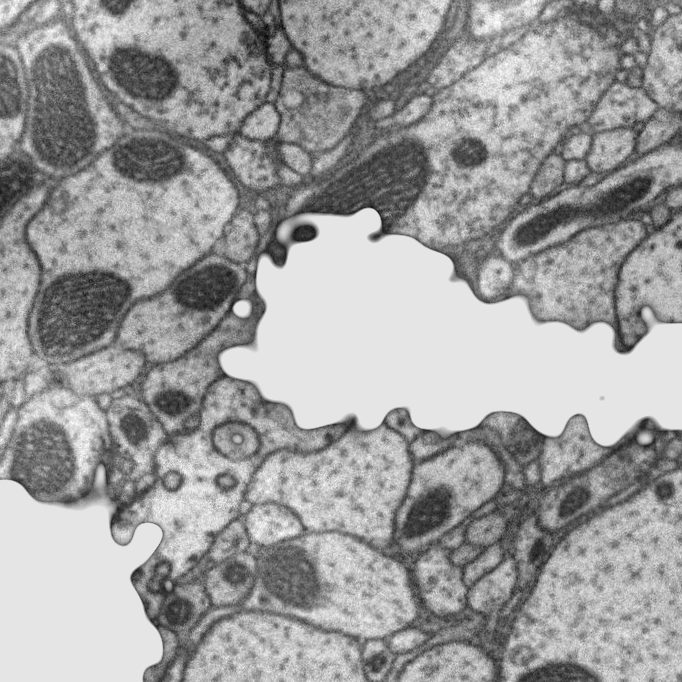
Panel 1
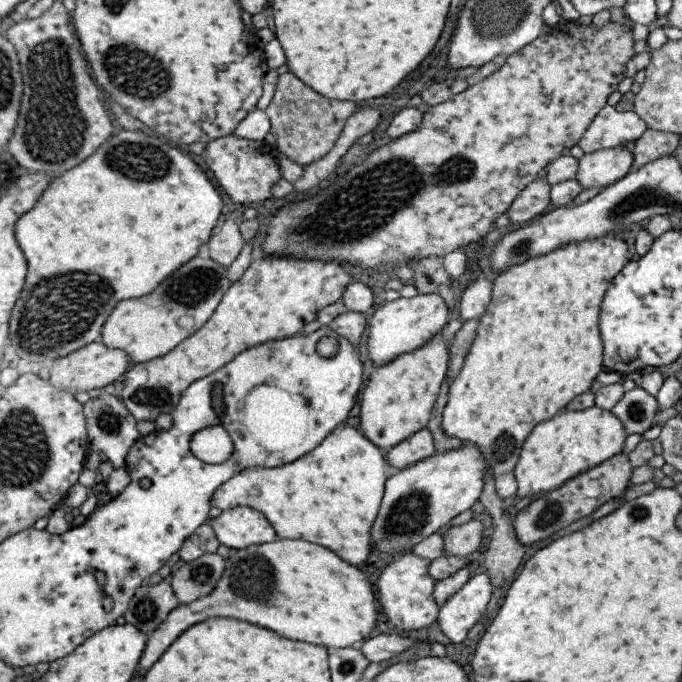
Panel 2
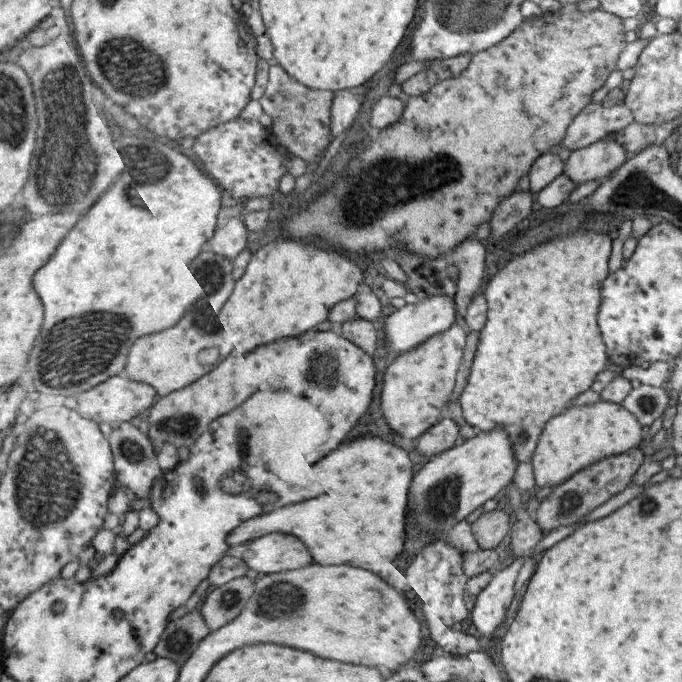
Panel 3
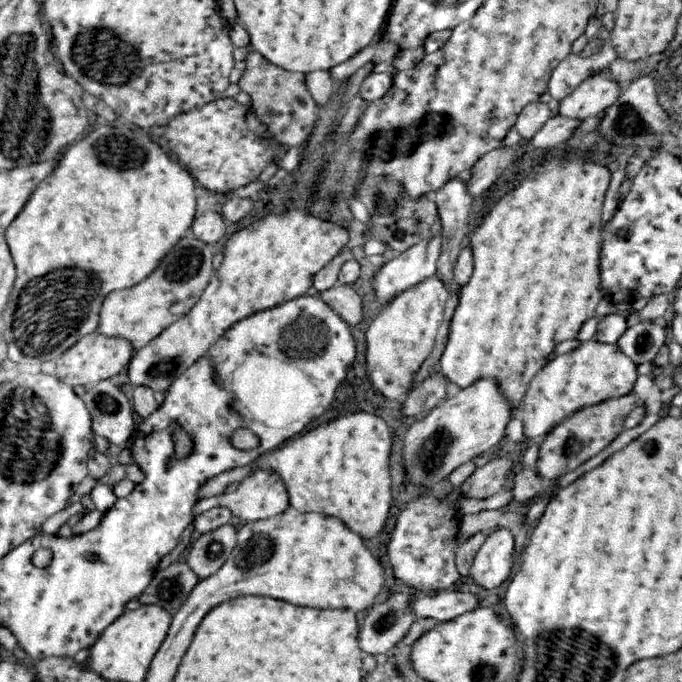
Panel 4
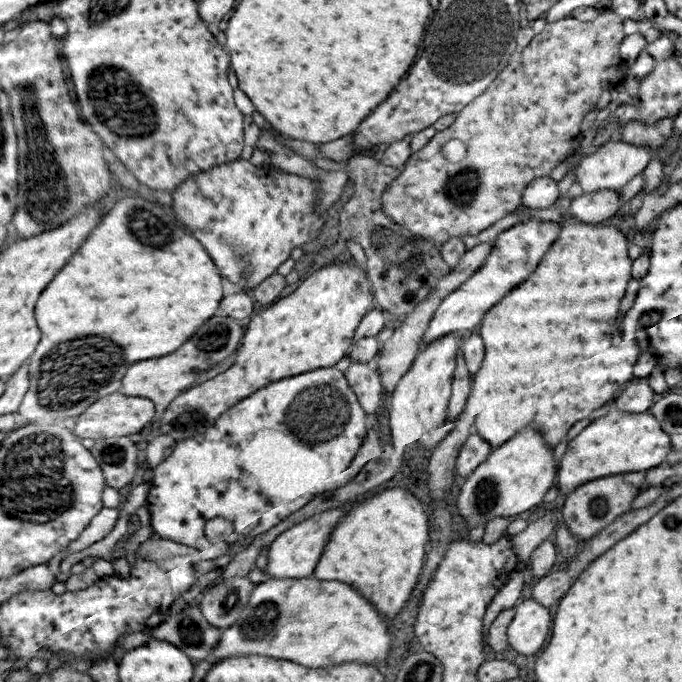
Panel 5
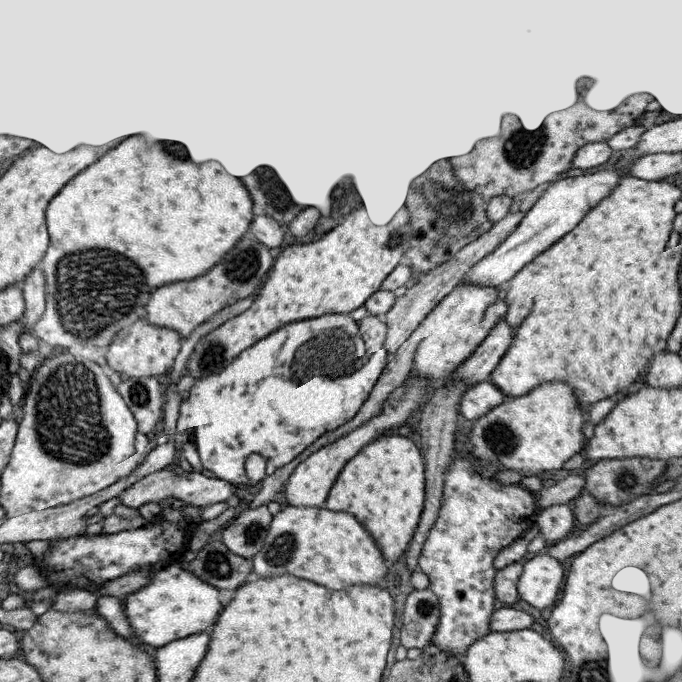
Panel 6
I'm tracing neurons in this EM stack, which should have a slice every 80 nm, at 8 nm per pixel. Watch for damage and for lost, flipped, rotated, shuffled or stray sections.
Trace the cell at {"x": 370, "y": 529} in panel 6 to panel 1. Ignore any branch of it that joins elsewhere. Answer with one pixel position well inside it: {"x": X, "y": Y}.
{"x": 354, "y": 487}

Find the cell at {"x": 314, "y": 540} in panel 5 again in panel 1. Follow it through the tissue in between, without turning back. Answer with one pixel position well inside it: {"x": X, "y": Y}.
{"x": 267, "y": 526}

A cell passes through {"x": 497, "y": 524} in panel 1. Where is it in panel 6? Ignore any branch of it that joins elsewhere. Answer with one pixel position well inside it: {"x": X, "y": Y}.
{"x": 566, "y": 490}

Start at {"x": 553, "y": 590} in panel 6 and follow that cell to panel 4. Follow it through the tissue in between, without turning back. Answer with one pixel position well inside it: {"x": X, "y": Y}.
{"x": 494, "y": 560}

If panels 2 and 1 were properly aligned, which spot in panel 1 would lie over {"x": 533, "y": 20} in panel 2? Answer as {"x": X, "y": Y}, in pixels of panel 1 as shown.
{"x": 538, "y": 2}

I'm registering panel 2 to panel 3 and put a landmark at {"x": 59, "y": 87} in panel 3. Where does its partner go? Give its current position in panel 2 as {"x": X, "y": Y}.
{"x": 48, "y": 56}

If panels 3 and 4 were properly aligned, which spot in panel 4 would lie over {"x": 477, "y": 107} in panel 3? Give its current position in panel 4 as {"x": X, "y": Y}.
{"x": 465, "y": 68}

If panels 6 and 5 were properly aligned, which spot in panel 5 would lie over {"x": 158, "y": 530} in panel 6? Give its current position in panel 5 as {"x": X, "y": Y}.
{"x": 114, "y": 594}

